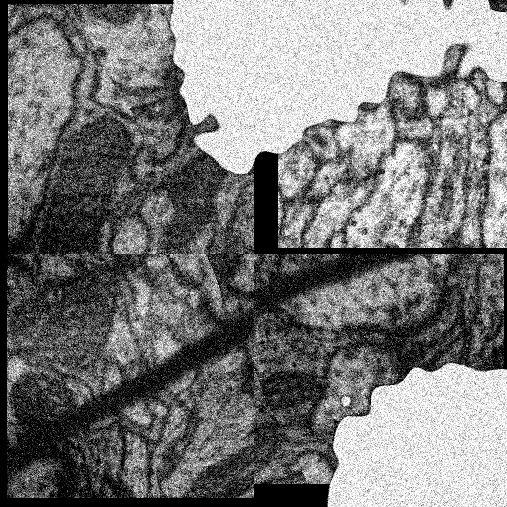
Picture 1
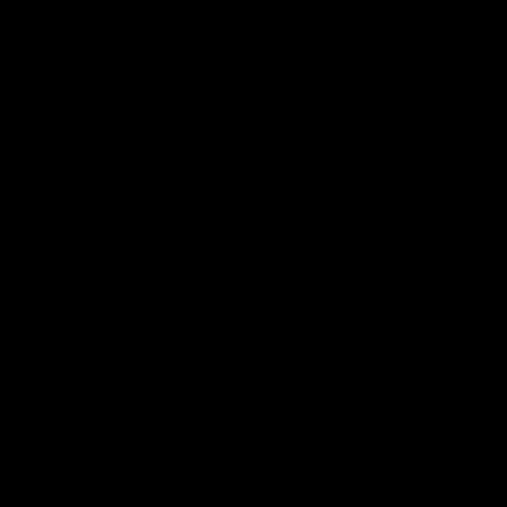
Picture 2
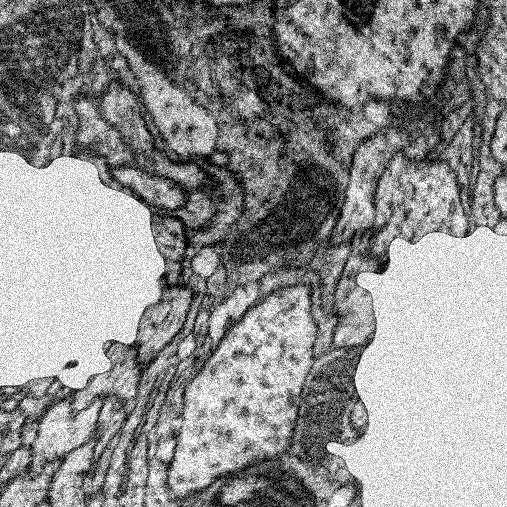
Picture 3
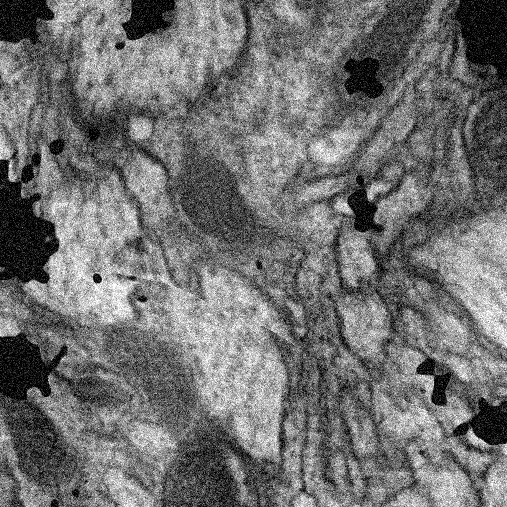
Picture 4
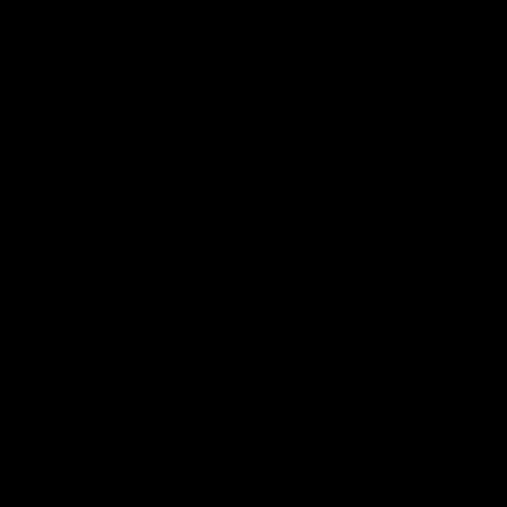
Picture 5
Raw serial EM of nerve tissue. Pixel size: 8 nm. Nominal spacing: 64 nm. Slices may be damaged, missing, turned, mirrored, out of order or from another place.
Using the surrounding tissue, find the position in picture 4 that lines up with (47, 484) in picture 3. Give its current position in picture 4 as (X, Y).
(412, 463)

